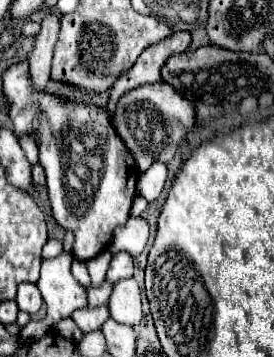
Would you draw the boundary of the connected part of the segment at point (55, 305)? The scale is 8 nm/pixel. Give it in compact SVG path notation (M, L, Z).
M59 253L57 257L47 259L47 261L41 263L41 277L39 277L39 281L37 281L37 287L39 287L39 291L41 291L41 295L43 295L45 305L47 305L47 315L45 315L45 319L41 319L41 321L31 321L31 323L27 323L27 325L21 329L23 341L27 341L27 339L33 341L33 339L37 339L37 337L53 331L55 325L57 325L61 319L67 319L67 317L71 317L73 311L87 307L85 289L83 289L83 287L75 281L75 277L71 275L71 263L73 263L73 255L71 255L71 253Z

